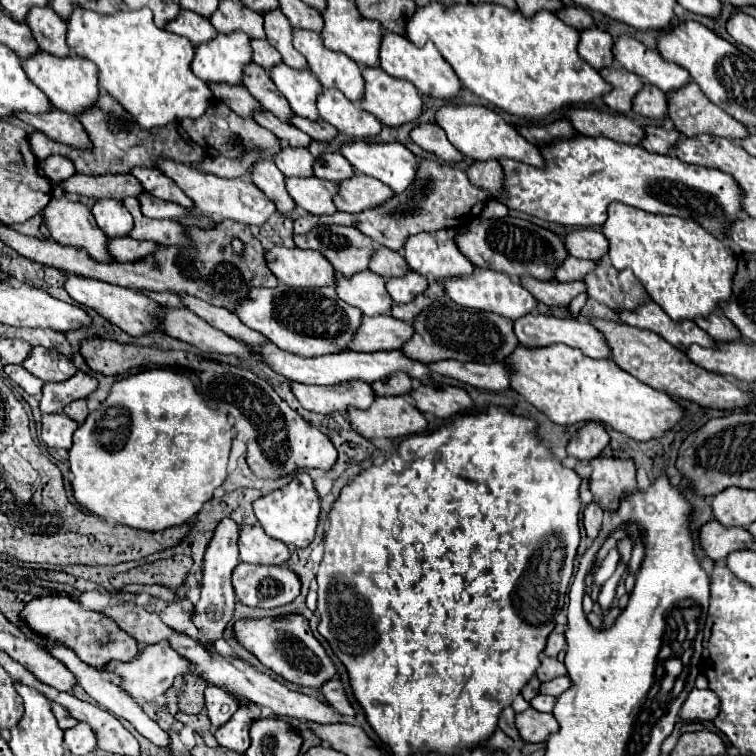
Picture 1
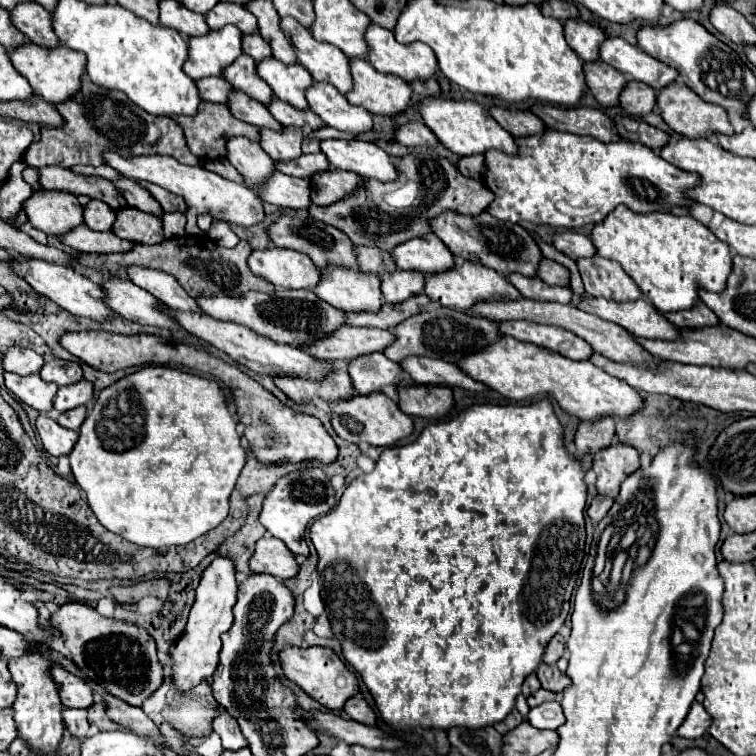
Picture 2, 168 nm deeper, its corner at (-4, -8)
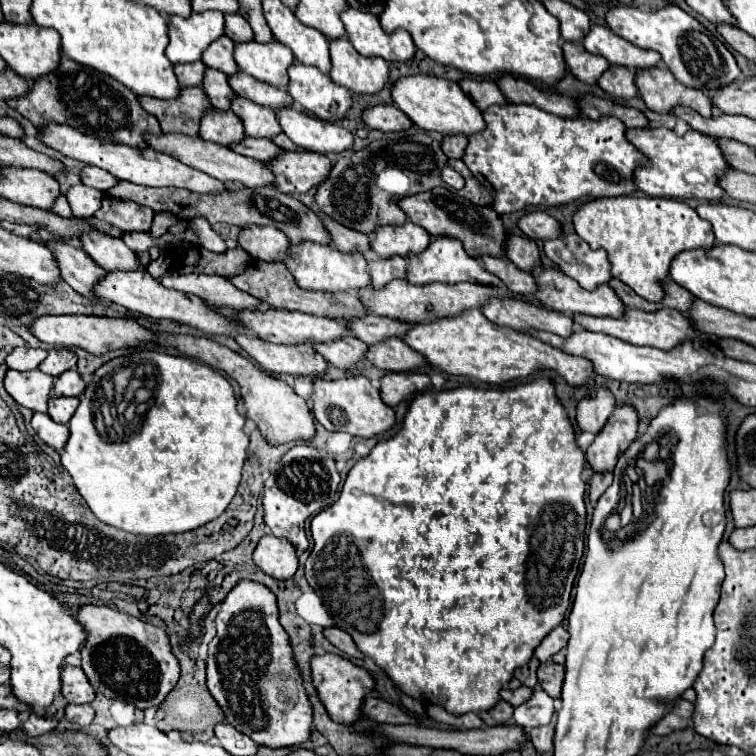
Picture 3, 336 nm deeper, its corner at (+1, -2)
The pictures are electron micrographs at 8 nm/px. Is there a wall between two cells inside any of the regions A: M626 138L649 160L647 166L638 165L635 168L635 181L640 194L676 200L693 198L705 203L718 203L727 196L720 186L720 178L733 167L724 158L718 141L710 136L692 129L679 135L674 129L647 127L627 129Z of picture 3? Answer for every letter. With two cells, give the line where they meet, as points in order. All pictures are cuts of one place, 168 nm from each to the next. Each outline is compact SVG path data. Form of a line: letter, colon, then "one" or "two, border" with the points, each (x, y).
A: one

